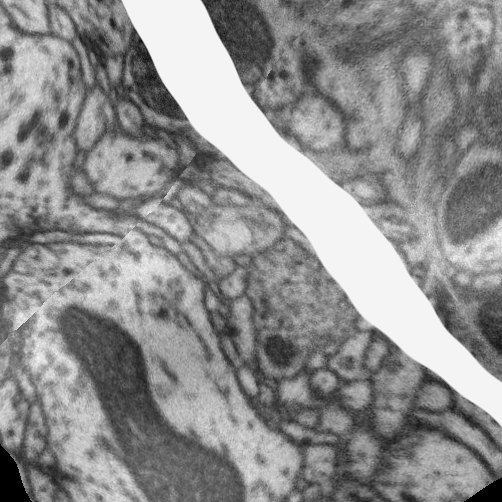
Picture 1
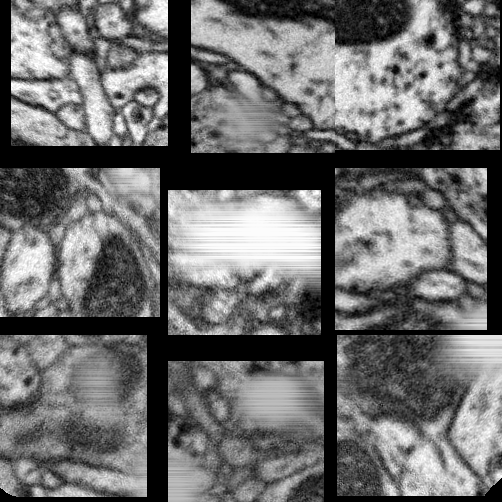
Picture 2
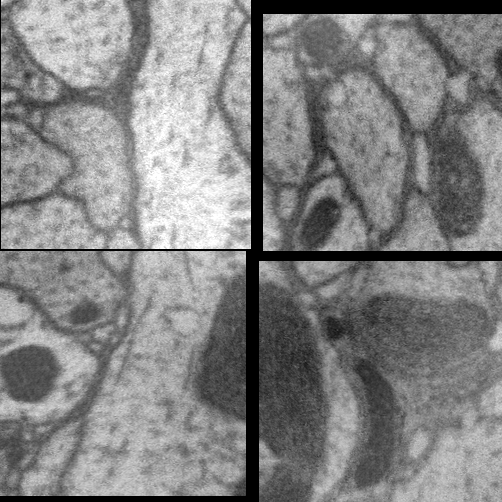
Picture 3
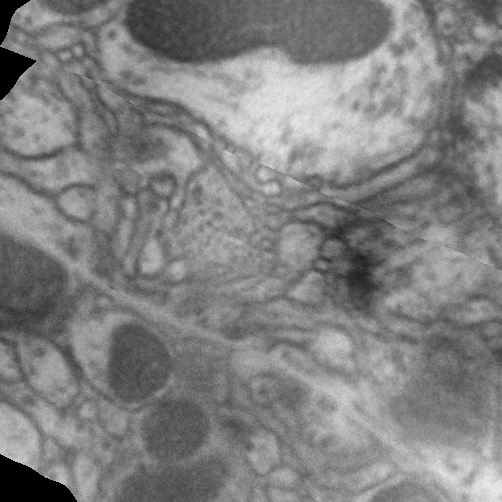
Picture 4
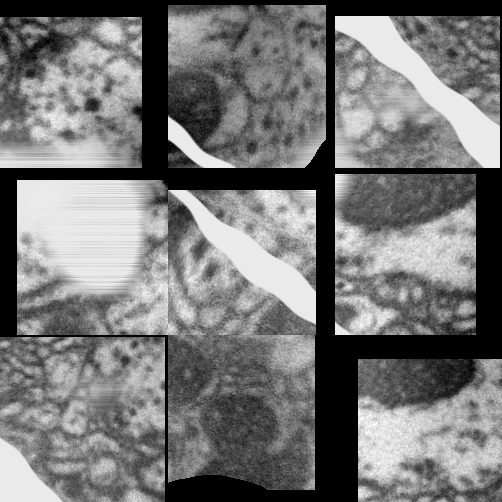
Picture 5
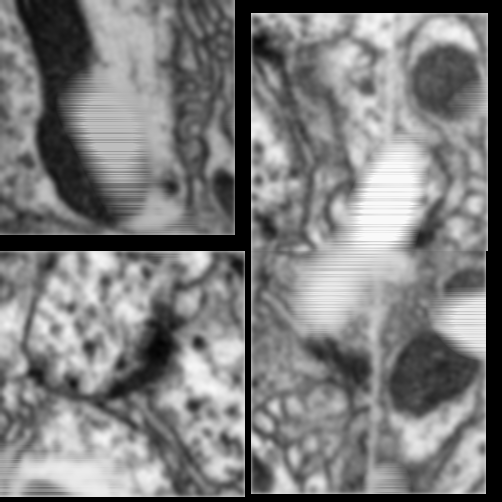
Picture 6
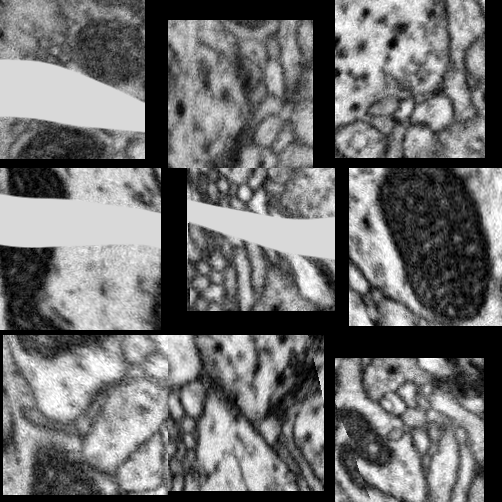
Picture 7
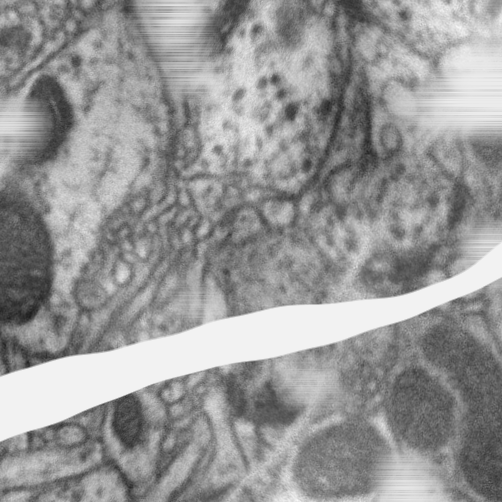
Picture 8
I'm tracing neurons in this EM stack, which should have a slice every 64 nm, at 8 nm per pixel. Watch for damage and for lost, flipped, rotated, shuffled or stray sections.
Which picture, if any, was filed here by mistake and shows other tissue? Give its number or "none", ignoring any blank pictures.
3

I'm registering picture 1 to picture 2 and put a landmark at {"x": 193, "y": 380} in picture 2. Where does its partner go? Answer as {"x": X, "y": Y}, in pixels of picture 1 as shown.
{"x": 424, "y": 108}

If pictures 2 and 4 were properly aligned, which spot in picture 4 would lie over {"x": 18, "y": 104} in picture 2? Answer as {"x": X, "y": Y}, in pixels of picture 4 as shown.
{"x": 23, "y": 190}

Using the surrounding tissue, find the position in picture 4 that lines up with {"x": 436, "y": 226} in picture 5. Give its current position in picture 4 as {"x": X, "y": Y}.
{"x": 209, "y": 72}

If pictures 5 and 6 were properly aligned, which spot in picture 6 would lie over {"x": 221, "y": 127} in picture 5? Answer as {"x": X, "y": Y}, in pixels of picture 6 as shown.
{"x": 456, "y": 37}

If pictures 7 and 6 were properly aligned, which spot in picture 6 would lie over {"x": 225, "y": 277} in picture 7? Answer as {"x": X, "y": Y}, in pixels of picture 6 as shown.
{"x": 210, "y": 84}

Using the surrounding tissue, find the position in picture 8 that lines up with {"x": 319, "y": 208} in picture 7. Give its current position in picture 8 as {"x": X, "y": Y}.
{"x": 253, "y": 297}

